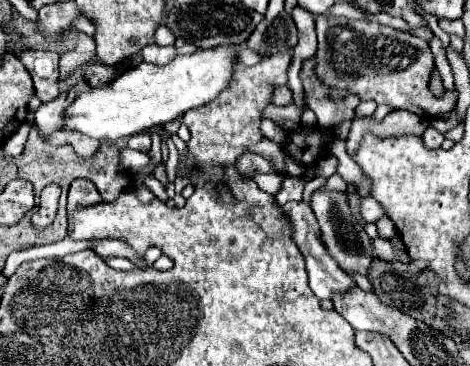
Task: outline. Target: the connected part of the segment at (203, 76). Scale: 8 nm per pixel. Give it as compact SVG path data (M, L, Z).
M219 46L215 50L199 50L189 56L177 56L167 66L141 62L107 86L93 86L67 106L63 114L63 130L81 132L95 140L113 142L123 136L133 136L153 126L161 126L183 116L187 110L215 100L233 78L235 46Z

